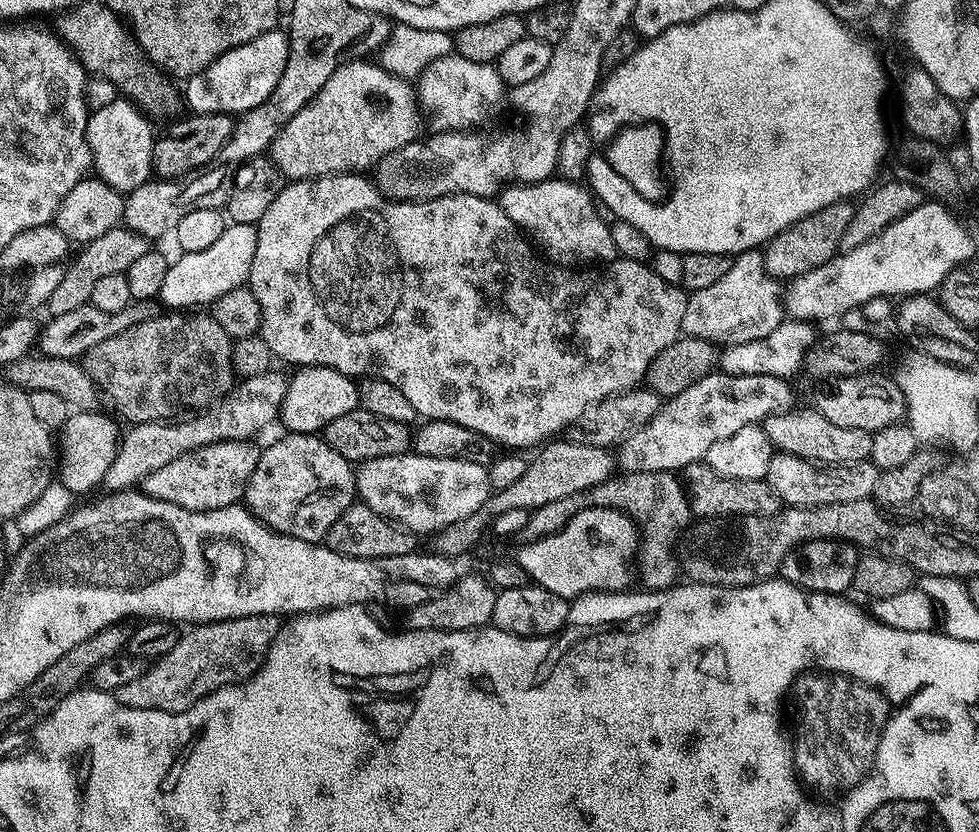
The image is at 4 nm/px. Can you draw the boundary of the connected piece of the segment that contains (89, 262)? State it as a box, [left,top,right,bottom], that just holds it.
[46,226,150,317]

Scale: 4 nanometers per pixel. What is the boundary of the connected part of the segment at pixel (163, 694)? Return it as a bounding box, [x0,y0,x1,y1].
[115,614,282,712]

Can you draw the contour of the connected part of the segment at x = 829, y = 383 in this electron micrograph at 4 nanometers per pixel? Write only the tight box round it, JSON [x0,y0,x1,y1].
[815,374,905,432]

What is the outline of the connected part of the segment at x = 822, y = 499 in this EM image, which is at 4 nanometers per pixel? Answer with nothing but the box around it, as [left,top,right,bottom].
[766,451,878,508]

